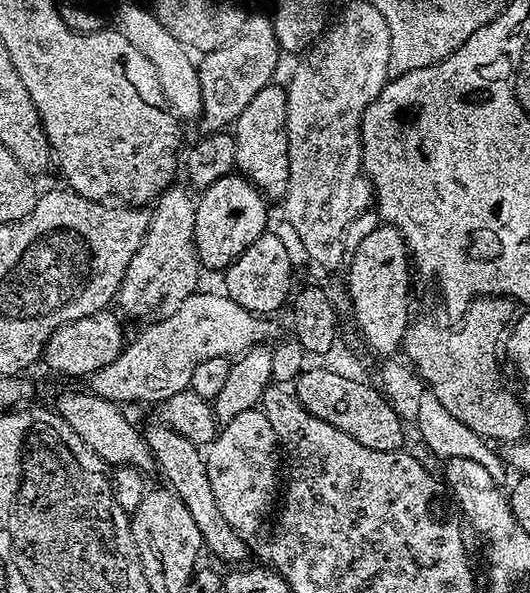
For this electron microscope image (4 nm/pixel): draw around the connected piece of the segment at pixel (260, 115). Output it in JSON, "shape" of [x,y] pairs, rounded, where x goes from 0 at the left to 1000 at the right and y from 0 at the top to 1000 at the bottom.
{"shape":[[[521,142],[494,147],[494,153],[457,180],[457,194],[449,194],[442,206],[443,283],[451,297],[474,305],[513,342],[534,334],[543,314],[543,223],[536,212],[543,153],[534,142]]]}

